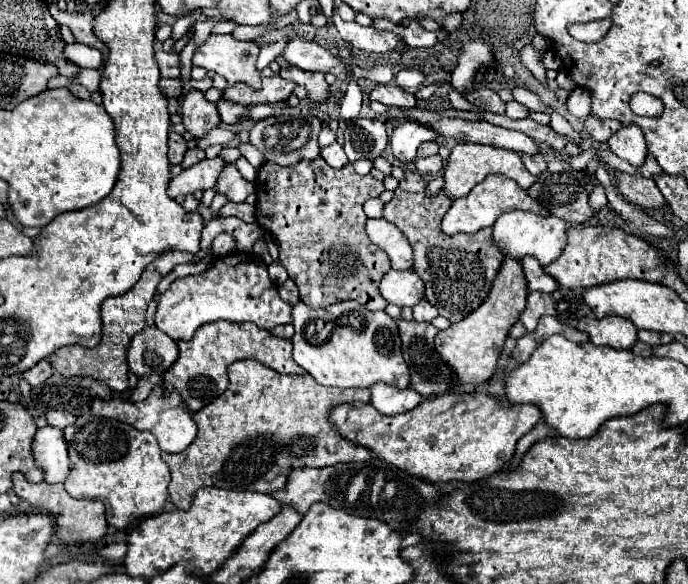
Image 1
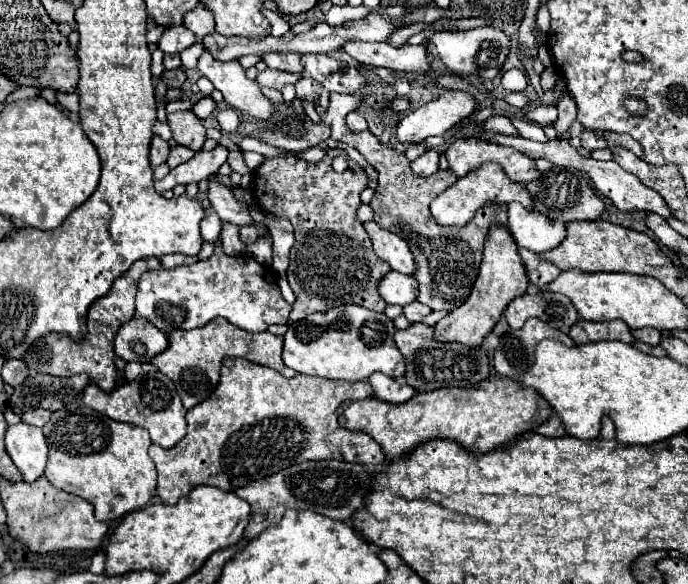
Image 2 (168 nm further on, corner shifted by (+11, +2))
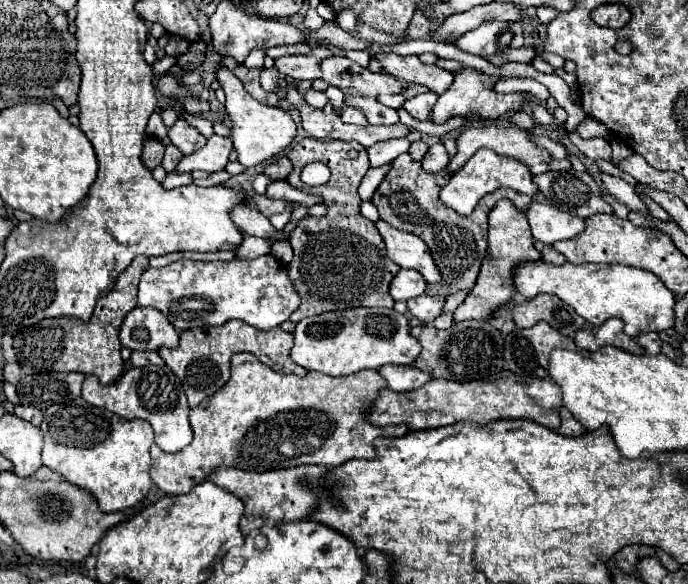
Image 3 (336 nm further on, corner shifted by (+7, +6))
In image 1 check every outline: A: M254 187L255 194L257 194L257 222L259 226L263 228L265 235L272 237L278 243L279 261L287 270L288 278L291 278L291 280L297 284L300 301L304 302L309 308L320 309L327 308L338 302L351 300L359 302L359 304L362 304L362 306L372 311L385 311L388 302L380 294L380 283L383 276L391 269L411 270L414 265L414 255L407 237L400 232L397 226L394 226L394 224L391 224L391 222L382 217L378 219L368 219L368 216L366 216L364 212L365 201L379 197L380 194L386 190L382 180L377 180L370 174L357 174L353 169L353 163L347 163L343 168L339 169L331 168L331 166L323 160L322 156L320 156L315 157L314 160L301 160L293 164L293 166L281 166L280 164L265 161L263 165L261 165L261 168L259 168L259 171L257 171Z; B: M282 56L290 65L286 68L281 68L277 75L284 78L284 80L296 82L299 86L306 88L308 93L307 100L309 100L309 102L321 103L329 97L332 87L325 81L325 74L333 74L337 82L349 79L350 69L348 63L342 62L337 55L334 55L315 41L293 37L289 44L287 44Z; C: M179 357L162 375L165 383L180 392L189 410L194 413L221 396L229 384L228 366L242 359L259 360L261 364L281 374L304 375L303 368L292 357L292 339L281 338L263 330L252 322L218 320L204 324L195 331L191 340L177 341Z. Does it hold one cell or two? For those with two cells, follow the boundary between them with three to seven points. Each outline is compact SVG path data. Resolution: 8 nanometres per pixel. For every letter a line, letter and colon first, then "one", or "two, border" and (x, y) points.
A: two, border (367, 218), (365, 222), (366, 235), (386, 254), (391, 268)
B: two, border (290, 65), (310, 71), (321, 71), (324, 74)
C: one

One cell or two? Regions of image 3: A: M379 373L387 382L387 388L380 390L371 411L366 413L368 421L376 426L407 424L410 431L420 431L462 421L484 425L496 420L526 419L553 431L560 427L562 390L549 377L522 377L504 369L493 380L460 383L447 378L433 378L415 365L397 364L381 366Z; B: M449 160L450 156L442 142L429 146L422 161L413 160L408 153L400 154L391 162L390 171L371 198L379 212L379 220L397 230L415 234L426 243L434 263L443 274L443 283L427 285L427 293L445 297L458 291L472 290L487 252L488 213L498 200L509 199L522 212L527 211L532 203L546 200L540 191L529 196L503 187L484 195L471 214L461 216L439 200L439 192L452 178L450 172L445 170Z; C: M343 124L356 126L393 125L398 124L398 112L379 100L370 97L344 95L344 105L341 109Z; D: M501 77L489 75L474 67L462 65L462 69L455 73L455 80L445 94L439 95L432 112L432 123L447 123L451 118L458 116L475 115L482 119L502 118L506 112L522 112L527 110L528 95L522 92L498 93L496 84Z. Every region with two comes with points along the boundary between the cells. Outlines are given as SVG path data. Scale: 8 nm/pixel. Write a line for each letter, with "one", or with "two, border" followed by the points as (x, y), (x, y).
A: two, border (433, 378), (407, 391), (396, 392), (393, 389), (387, 388)
B: two, border (421, 161), (420, 164), (426, 171), (444, 170)
C: two, border (343, 107), (354, 107), (365, 117), (369, 124)
D: one

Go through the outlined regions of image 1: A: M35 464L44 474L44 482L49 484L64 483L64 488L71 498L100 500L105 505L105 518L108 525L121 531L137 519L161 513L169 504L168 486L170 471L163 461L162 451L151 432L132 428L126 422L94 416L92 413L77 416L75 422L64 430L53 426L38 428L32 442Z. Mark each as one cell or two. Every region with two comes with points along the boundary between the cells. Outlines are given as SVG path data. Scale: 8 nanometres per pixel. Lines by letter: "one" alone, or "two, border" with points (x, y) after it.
A: two, border (63, 430), (62, 433), (69, 461), (69, 470), (64, 483)

